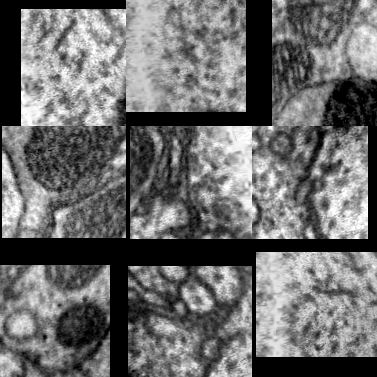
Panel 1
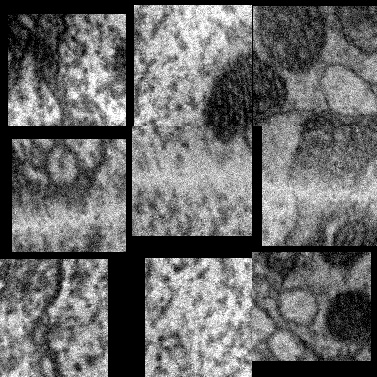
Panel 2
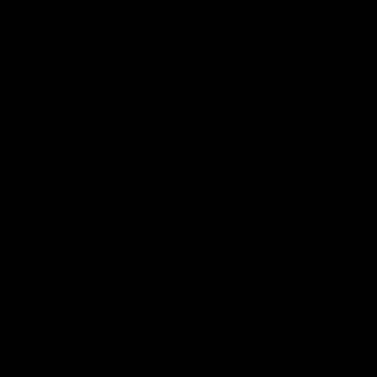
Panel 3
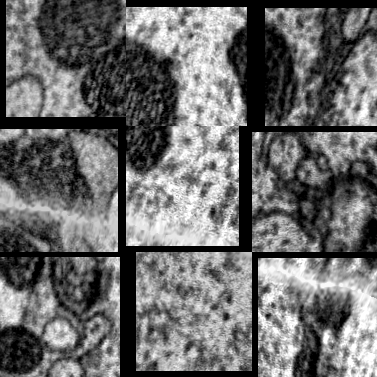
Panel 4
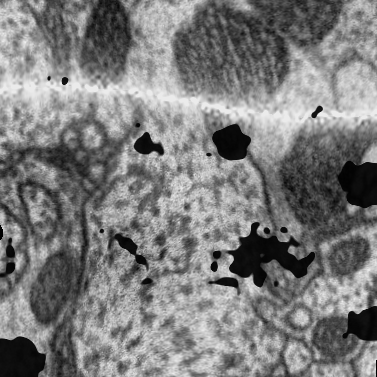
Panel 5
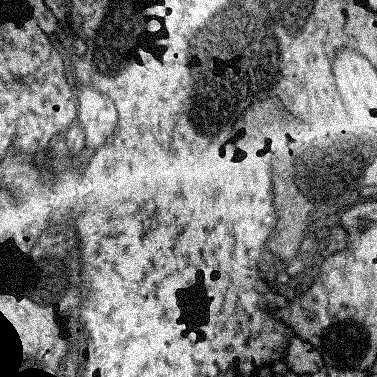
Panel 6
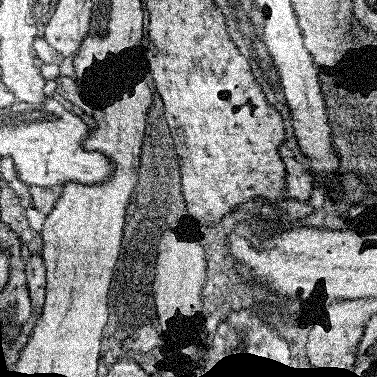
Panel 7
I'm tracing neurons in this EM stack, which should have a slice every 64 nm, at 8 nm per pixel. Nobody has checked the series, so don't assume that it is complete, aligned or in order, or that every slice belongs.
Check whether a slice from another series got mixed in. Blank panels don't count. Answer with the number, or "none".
7

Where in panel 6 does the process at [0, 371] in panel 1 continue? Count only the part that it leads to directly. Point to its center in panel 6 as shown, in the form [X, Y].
[303, 358]

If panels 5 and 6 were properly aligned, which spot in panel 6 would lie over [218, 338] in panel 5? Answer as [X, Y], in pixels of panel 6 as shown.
[217, 330]

